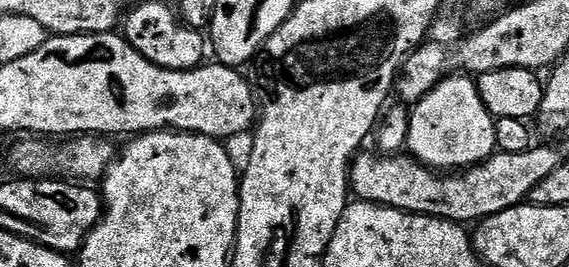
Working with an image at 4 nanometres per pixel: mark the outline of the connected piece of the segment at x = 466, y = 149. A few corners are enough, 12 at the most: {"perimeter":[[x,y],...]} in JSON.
{"perimeter":[[470,76],[414,102],[406,148],[462,171],[496,152],[496,118]]}

